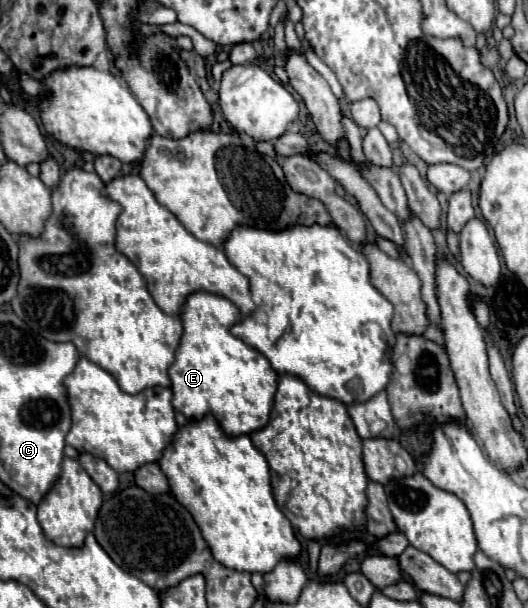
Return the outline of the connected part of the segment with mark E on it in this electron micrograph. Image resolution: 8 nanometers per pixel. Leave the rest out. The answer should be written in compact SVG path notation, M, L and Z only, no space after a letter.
M194 291L186 297L180 319L184 325L174 363L168 369L172 387L172 405L188 419L200 419L206 413L220 421L228 435L248 435L268 423L278 385L278 373L272 371L268 359L234 337L228 329L240 319L240 311L226 297Z

